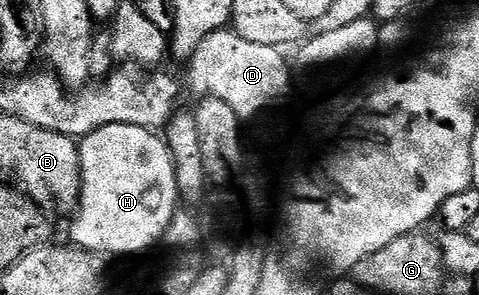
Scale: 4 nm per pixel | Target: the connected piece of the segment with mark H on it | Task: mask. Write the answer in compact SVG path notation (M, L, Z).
M111 124L94 130L90 135L79 141L80 146L80 206L75 213L76 221L72 224L71 243L77 248L84 248L87 252L103 252L109 258L116 256L132 256L135 252L144 252L152 248L160 239L165 239L166 233L171 229L172 216L178 211L178 193L176 190L176 167L172 161L172 155L168 149L167 139L157 134L151 128L134 126L133 124Z

